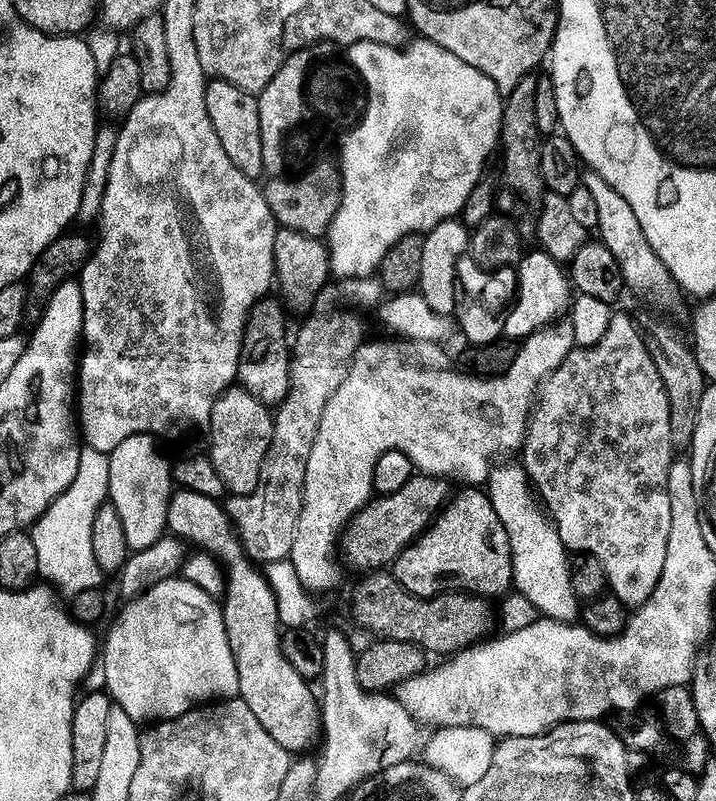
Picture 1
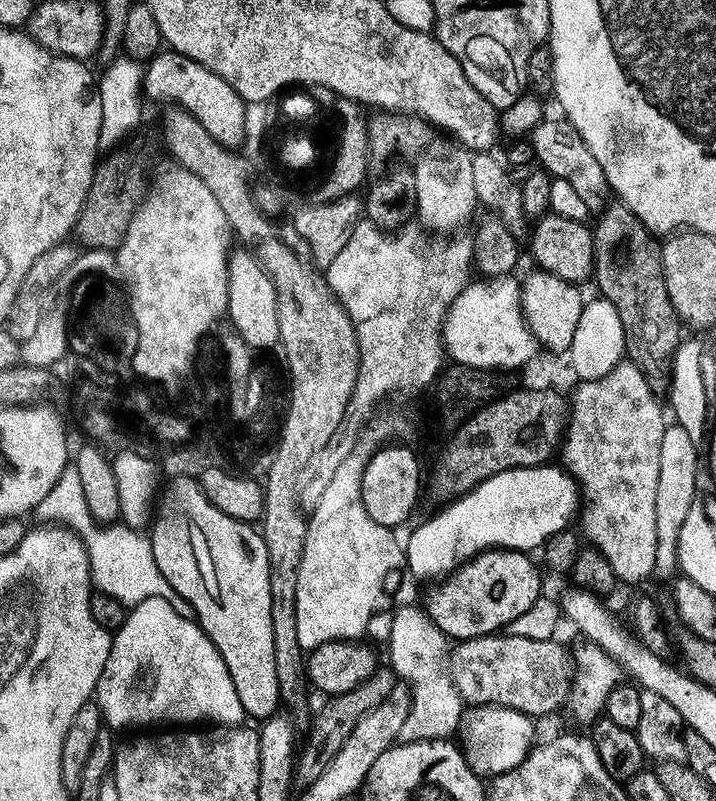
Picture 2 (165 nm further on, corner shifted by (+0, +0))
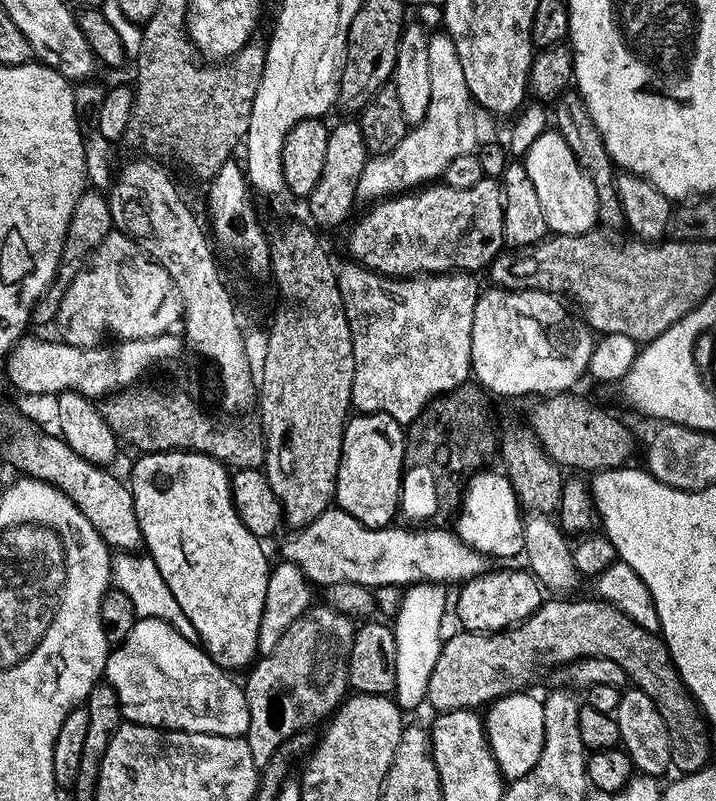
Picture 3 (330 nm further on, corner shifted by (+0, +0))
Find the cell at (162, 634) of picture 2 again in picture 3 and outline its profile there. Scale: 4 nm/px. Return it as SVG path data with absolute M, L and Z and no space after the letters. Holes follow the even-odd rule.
M140 618L120 644L108 653L104 676L118 694L124 720L129 724L145 724L173 732L201 732L219 736L244 736L250 726L250 710L246 710L244 689L231 680L225 669L217 666L197 641L182 638L174 626L158 618Z

